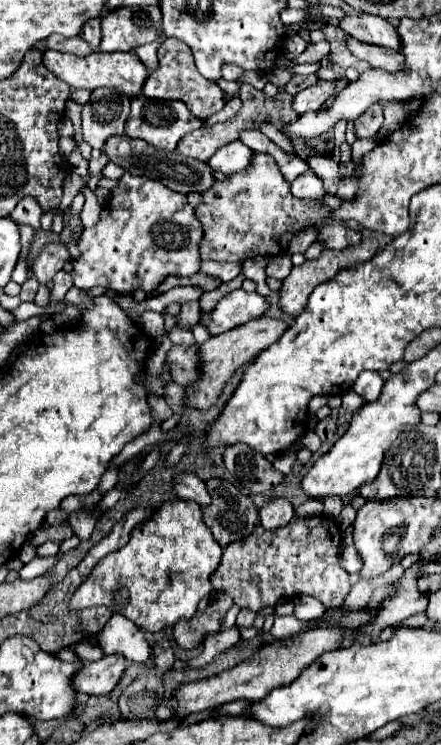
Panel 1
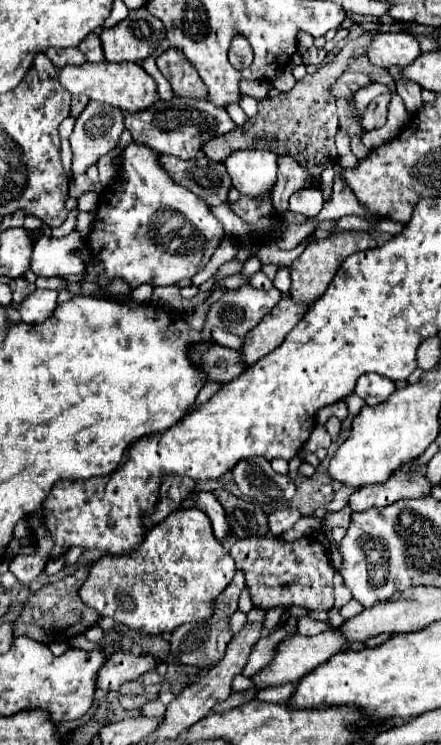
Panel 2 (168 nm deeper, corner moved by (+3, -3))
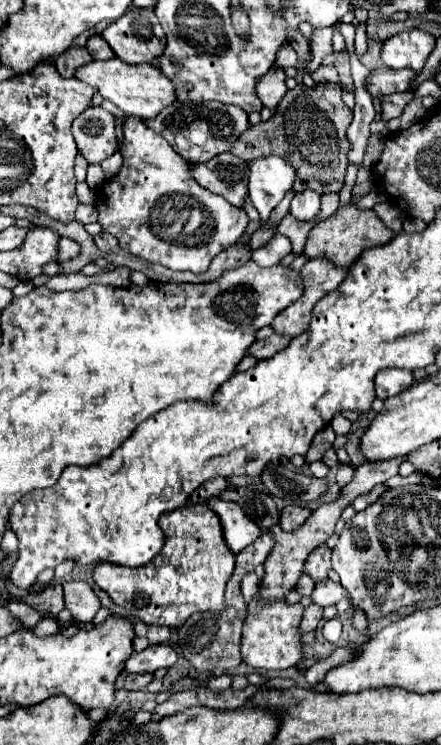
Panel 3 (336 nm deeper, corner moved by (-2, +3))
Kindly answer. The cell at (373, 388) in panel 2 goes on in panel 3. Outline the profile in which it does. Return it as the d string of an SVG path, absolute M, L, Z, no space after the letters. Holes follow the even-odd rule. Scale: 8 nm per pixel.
M398 368L382 370L382 372L378 372L378 376L374 380L376 398L386 400L386 398L396 396L398 392L410 388L412 384L414 384L414 376L408 370L398 370Z

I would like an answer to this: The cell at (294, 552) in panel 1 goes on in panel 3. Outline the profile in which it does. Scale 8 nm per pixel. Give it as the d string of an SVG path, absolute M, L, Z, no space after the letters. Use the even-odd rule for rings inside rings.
M320 544L320 546L314 548L314 552L310 552L310 556L306 558L304 572L306 572L314 582L320 582L320 580L326 580L326 578L328 578L328 572L332 570L330 554L332 554L332 550L330 550L326 544Z

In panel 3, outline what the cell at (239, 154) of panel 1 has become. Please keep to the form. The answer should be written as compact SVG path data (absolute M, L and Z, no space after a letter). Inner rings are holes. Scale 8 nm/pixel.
M262 156L262 160L248 162L248 194L256 210L260 212L262 222L268 220L268 214L292 188L294 168L284 162L280 156Z

